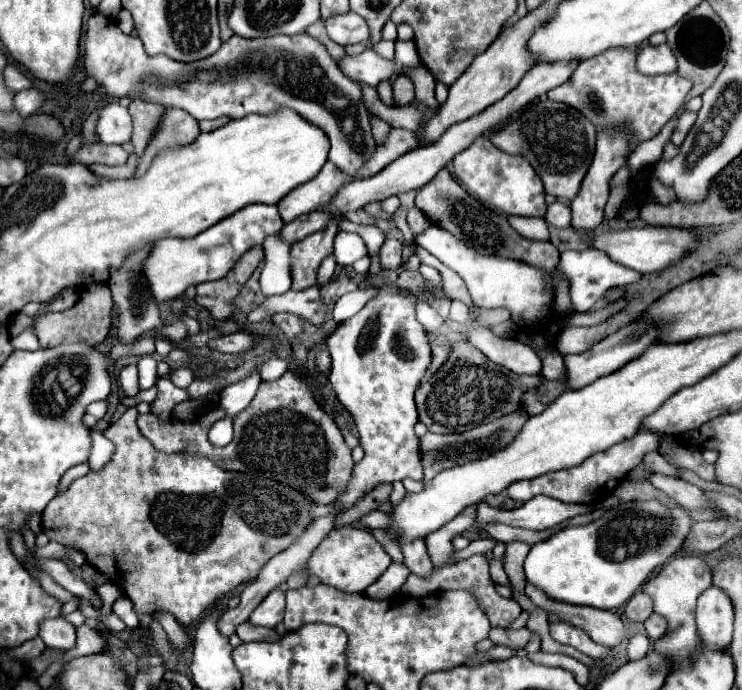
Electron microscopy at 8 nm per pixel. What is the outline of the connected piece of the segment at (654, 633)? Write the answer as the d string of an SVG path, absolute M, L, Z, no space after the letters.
M652 613L652 615L644 621L644 629L646 629L648 637L650 637L652 641L656 641L656 639L660 639L660 637L664 635L664 631L666 631L666 621L664 621L664 617L660 617L658 613Z

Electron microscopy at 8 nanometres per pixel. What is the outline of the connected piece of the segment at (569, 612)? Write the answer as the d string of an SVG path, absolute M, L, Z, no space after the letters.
M526 585L526 595L532 599L534 605L538 605L546 611L558 613L562 617L562 621L578 625L592 637L592 641L596 641L604 647L610 647L610 649L618 647L626 639L626 627L624 627L622 619L612 611L558 603L558 601L548 599L540 589L536 589L532 585Z

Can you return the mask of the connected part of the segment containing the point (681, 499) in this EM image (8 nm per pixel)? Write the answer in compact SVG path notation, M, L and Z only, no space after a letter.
M658 473L648 475L648 481L650 481L656 489L664 491L668 497L676 499L676 501L678 501L682 507L686 507L686 509L706 509L706 507L708 507L708 503L704 501L702 491L700 491L696 485L692 485L692 483L686 483L686 481L676 479L676 477L658 475Z

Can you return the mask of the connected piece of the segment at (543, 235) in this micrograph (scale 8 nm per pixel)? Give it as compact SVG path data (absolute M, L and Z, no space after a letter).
M508 217L508 223L522 237L536 239L536 241L546 241L548 239L548 225L546 225L544 219L536 219L536 217Z

